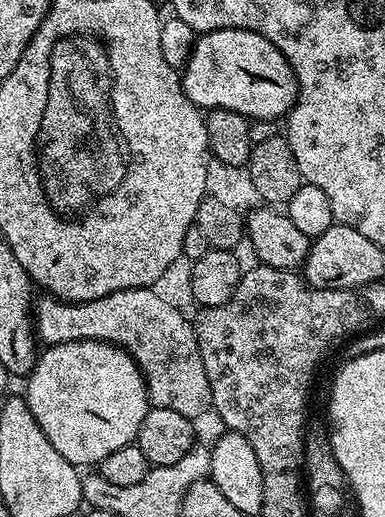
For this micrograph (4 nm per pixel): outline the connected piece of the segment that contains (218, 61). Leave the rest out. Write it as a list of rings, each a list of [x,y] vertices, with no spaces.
[[[218,29],[217,31],[205,31],[199,36],[200,39],[192,47],[192,56],[188,59],[188,64],[185,65],[184,71],[182,67],[182,82],[184,85],[184,92],[186,97],[190,97],[190,101],[196,107],[201,109],[224,108],[226,110],[233,110],[234,113],[240,113],[247,116],[249,120],[255,121],[258,119],[270,119],[273,121],[280,121],[287,116],[291,111],[292,106],[296,103],[296,74],[290,69],[290,65],[286,61],[286,57],[278,50],[270,41],[266,41],[266,37],[262,37],[253,31],[246,29]]]

